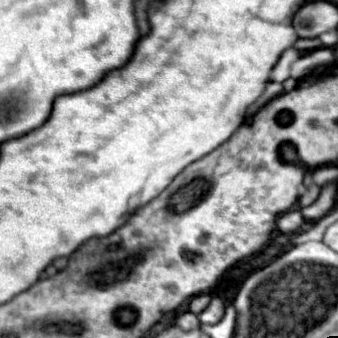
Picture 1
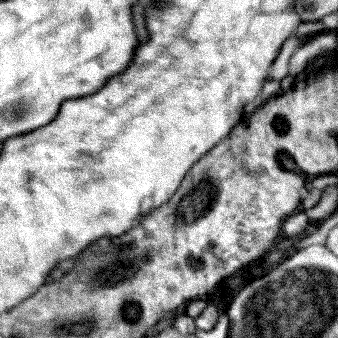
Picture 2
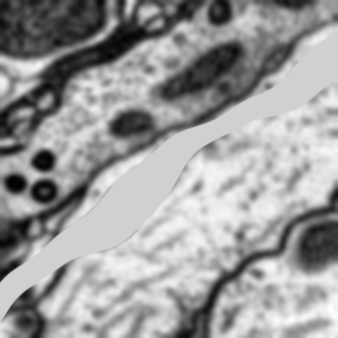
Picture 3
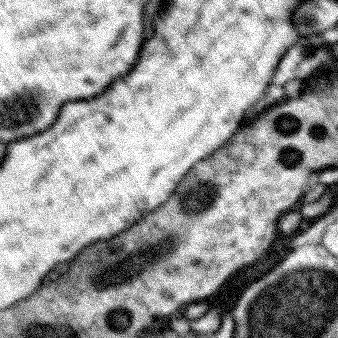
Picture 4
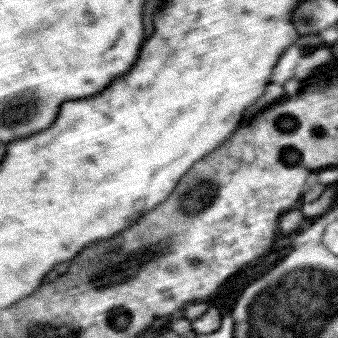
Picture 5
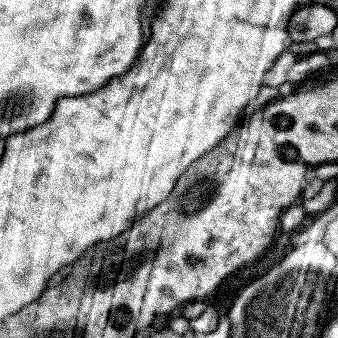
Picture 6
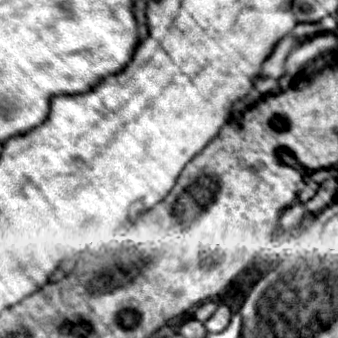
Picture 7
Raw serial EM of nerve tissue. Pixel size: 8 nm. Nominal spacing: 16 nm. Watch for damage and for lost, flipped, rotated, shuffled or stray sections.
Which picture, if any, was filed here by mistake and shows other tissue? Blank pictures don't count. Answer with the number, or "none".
none

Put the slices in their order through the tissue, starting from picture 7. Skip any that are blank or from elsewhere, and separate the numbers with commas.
7, 2, 1, 6, 5, 4, 3

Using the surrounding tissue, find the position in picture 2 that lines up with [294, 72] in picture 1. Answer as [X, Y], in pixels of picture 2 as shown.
[294, 68]

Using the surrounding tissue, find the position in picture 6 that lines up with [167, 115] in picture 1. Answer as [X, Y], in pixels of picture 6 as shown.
[157, 116]

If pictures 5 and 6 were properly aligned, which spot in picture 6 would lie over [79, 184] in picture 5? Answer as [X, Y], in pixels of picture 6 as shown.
[79, 182]

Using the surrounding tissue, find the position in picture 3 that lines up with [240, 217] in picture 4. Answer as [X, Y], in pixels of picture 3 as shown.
[94, 105]

